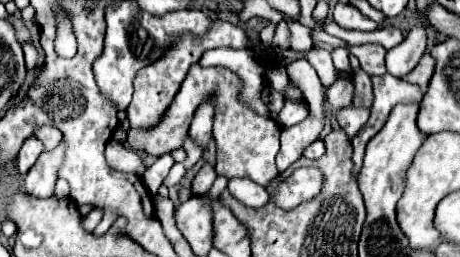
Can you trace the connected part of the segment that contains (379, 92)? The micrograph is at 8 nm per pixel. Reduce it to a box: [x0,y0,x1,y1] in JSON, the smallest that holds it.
[352,73,422,177]

